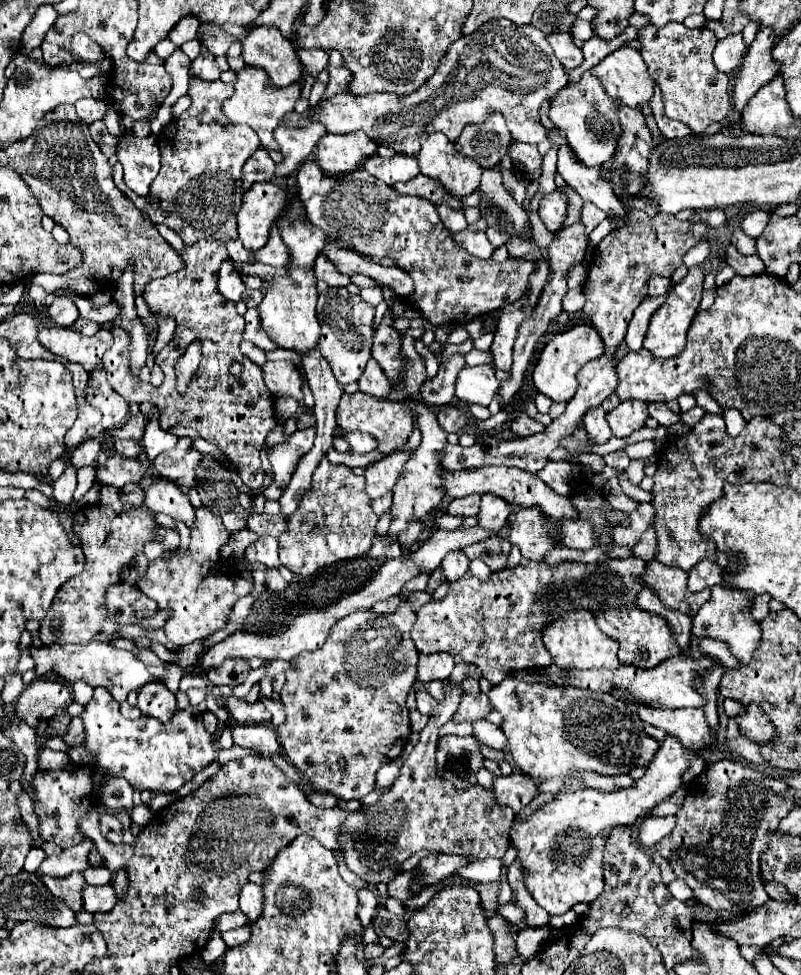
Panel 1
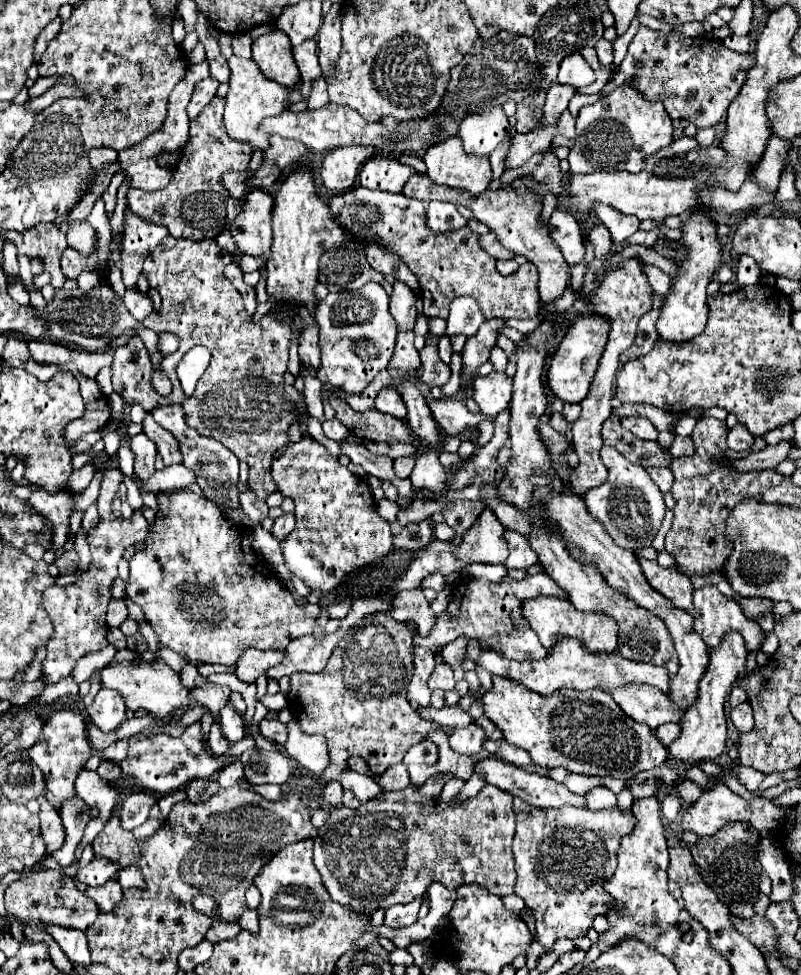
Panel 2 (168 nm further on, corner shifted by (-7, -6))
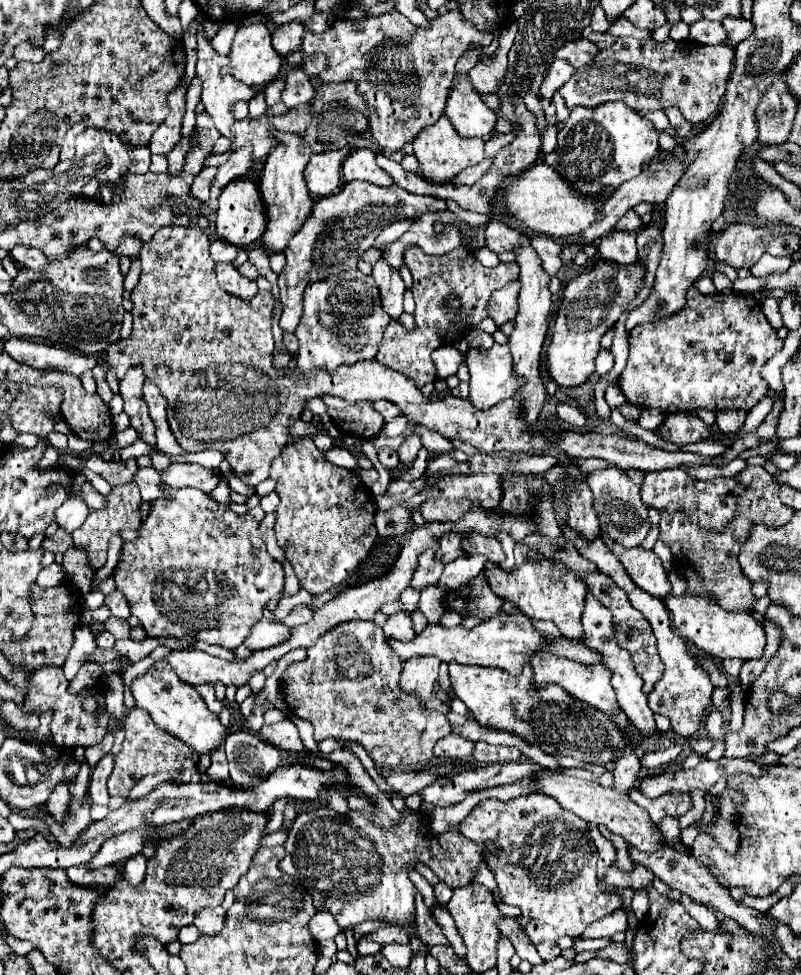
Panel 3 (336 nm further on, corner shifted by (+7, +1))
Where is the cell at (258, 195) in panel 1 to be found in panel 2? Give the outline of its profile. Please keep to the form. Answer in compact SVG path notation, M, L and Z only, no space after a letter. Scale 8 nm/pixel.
M250 189L236 225L230 227L232 239L244 255L268 255L272 245L272 205L274 197L262 189Z

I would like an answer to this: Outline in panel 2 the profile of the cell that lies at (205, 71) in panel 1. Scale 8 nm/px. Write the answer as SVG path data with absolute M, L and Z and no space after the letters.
M212 77L202 79L202 81L196 83L194 93L192 93L192 99L190 99L188 107L186 107L186 111L188 111L188 119L190 119L190 121L196 119L196 117L200 115L200 111L212 101L212 97L216 95L216 89L218 89L218 81L212 79Z

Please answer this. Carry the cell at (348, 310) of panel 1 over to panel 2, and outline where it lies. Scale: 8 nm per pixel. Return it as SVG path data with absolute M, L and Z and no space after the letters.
M366 283L362 291L328 293L328 325L320 325L320 367L316 377L322 383L342 387L348 393L360 393L376 377L378 371L386 369L396 343L396 321L388 311L388 295L378 283Z

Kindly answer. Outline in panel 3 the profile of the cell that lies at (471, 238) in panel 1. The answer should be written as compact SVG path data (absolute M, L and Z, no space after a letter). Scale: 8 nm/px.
M490 220L486 224L484 236L486 236L486 248L496 254L514 250L514 244L518 244L518 232L514 232L514 228L510 228L498 220Z

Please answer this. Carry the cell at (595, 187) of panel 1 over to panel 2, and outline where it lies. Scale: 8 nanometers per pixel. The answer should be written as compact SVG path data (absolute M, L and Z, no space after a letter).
M596 203L596 213L598 213L598 219L602 221L602 225L606 225L606 229L610 231L614 243L622 243L622 241L630 239L640 227L640 219L636 219L632 215L622 215L616 209L602 205L602 203Z

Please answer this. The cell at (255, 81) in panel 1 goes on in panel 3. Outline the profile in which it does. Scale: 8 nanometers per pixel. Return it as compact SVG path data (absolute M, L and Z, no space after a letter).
M202 24L198 26L198 34L196 34L196 36L198 36L196 74L202 78L202 102L204 102L204 108L206 108L206 112L212 116L214 126L220 130L220 134L226 136L226 138L230 138L230 140L234 140L234 136L232 136L232 132L230 132L230 126L236 122L236 118L234 118L234 114L232 114L232 106L234 106L236 102L240 102L240 100L244 100L244 102L252 100L254 94L256 94L256 88L252 88L252 86L244 84L244 82L236 80L232 74L226 72L226 66L228 66L230 60L228 60L228 56L220 56L220 54L212 48L210 40L204 36L204 26L202 26Z

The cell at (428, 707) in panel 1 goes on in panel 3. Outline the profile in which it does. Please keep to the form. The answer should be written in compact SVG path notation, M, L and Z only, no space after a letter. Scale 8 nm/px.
M404 612L392 614L388 618L388 622L384 624L384 632L388 638L400 640L400 642L410 642L416 636L416 632L412 630L412 624L410 624L410 618Z

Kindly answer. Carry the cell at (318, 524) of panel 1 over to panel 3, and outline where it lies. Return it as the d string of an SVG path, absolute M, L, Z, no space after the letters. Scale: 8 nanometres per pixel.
M308 436L282 448L270 464L270 478L276 480L280 496L274 524L280 548L286 552L302 588L310 594L328 592L346 580L375 546L378 532L374 526L374 496L356 472L324 460L324 454Z

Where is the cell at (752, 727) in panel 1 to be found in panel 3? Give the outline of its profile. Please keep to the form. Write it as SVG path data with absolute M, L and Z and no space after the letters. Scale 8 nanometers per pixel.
M716 688L712 694L712 706L720 712L730 708L730 700L728 700L728 688Z

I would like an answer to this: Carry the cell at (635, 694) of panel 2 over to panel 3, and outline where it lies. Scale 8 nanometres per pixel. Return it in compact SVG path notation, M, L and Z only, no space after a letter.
M542 652L542 656L534 656L534 660L530 662L534 668L534 684L536 686L546 686L550 682L560 684L562 688L566 688L566 692L570 692L574 698L584 700L586 704L606 712L608 716L616 716L618 704L616 704L616 696L614 696L614 688L610 684L612 672L606 666L584 666L584 664L574 664L572 660L562 660L558 656L546 656L546 652Z

